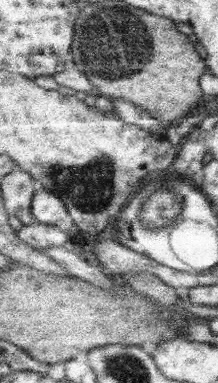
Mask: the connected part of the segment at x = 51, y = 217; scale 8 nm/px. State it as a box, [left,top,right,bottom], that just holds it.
[32,187,69,225]

